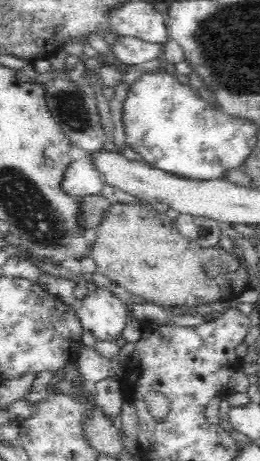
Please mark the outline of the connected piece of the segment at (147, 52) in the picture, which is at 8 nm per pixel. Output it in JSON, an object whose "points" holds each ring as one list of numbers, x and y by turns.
{"points":[[117,36,111,45,111,50,115,52,115,56,121,63,139,65,139,63,156,59,157,55,162,53,163,46,143,41,138,37]]}

